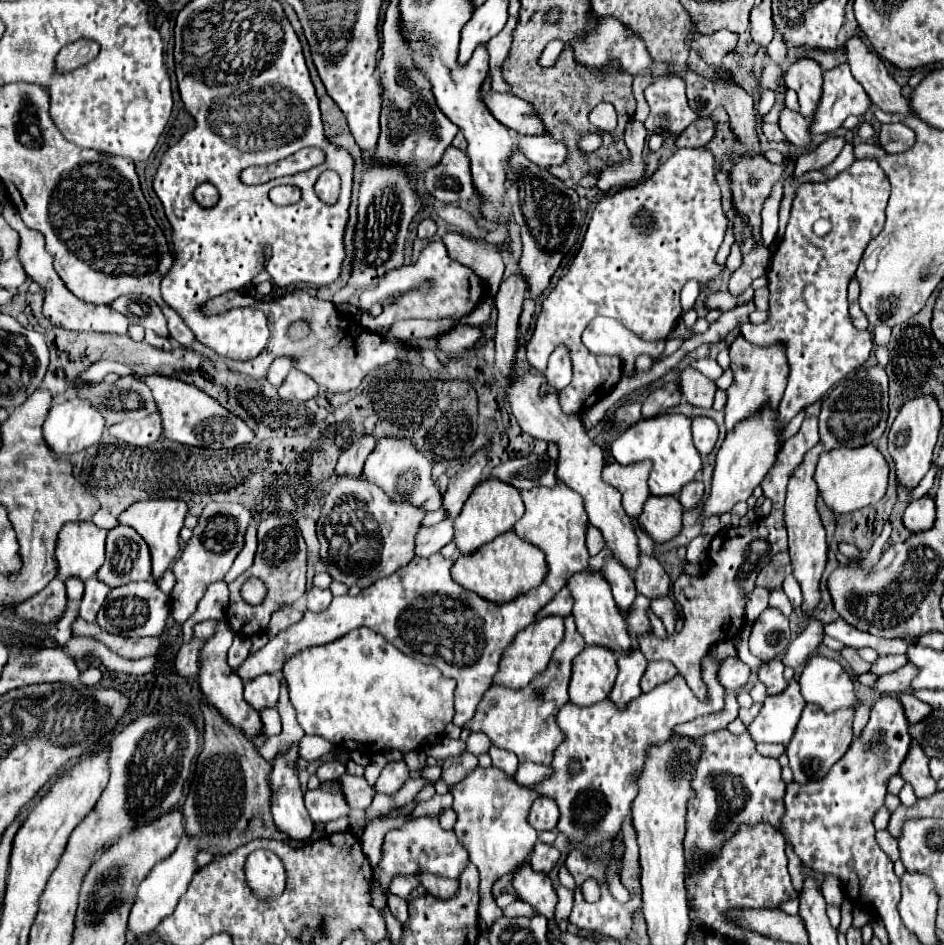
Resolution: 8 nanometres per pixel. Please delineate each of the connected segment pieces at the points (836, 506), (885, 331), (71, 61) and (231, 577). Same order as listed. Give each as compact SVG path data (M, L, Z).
M868 444L860 448L842 446L830 452L822 452L814 478L828 508L834 514L848 514L864 506L876 504L886 494L888 474L890 474L888 462L884 460L884 456L878 452L874 444Z
M877 326L874 328L873 339L877 346L887 347L891 336L891 328L888 326Z
M84 38L76 40L60 50L56 66L60 72L70 72L74 68L88 64L92 58L96 58L98 50L100 50L100 46L94 40L84 40Z
M250 524L250 528L246 530L244 548L238 554L238 560L234 560L230 572L226 574L224 582L230 584L234 582L242 572L246 572L252 562L254 562L254 554L256 554L256 524Z

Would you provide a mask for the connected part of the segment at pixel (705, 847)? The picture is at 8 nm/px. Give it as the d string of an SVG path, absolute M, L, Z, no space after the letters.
M718 730L698 738L704 744L702 760L696 764L692 788L696 790L694 800L686 814L686 858L692 858L696 850L718 852L722 840L734 834L738 824L770 822L778 828L778 816L782 816L784 780L780 778L780 764L774 758L762 756L756 750L756 742L748 732L734 736L728 730Z

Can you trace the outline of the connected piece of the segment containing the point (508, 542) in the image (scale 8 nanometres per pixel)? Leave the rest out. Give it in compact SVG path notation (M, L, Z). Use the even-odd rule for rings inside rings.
M512 530L504 532L502 536L496 536L496 540L484 544L472 554L460 554L452 566L454 582L490 602L514 600L516 596L536 588L544 576L546 576L544 552L540 552L534 544L520 540Z

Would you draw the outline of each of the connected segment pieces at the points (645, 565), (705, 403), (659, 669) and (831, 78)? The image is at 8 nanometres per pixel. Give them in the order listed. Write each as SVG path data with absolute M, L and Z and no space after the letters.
M640 556L640 568L638 574L634 574L634 582L636 590L650 600L670 596L670 578L656 558Z
M690 366L682 370L678 382L682 384L682 394L690 404L700 406L700 408L712 408L716 384L710 378L706 378L702 372Z
M648 662L648 668L642 676L640 688L642 688L642 692L648 692L650 688L674 678L674 674L678 674L678 670L670 662Z
M848 64L836 66L824 72L822 96L812 118L808 118L808 130L810 134L828 134L840 128L850 114L864 114L868 106L870 98L852 76Z

